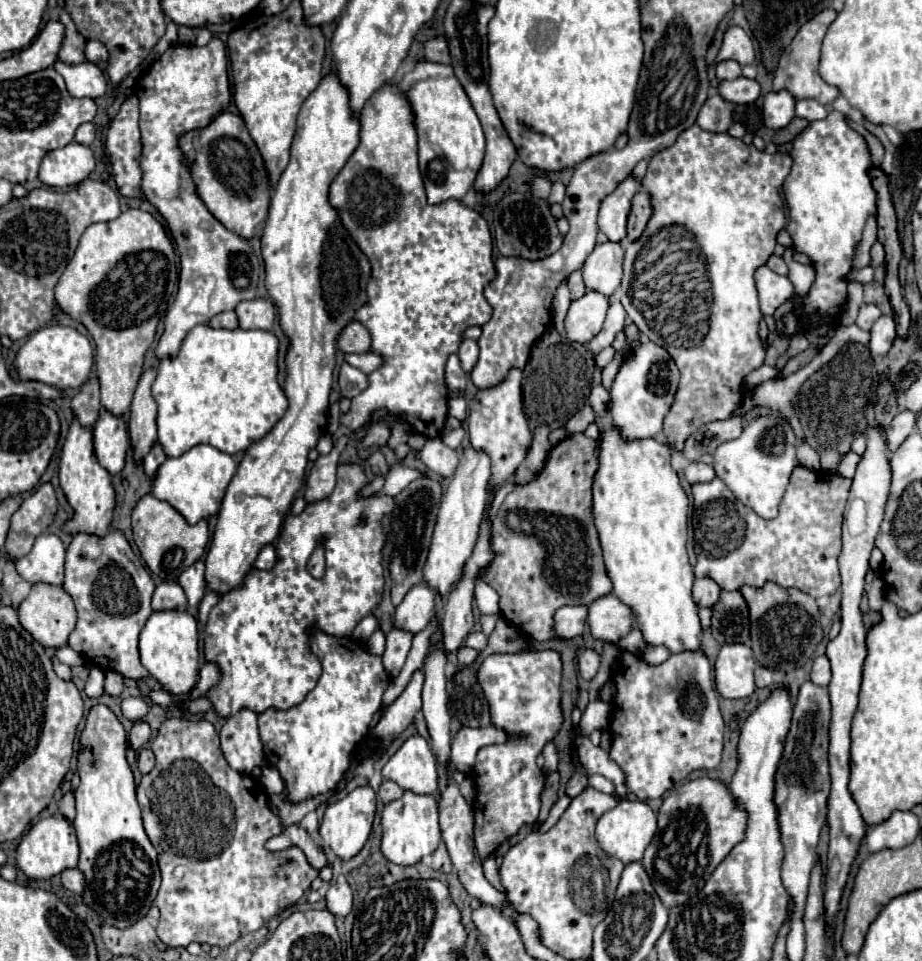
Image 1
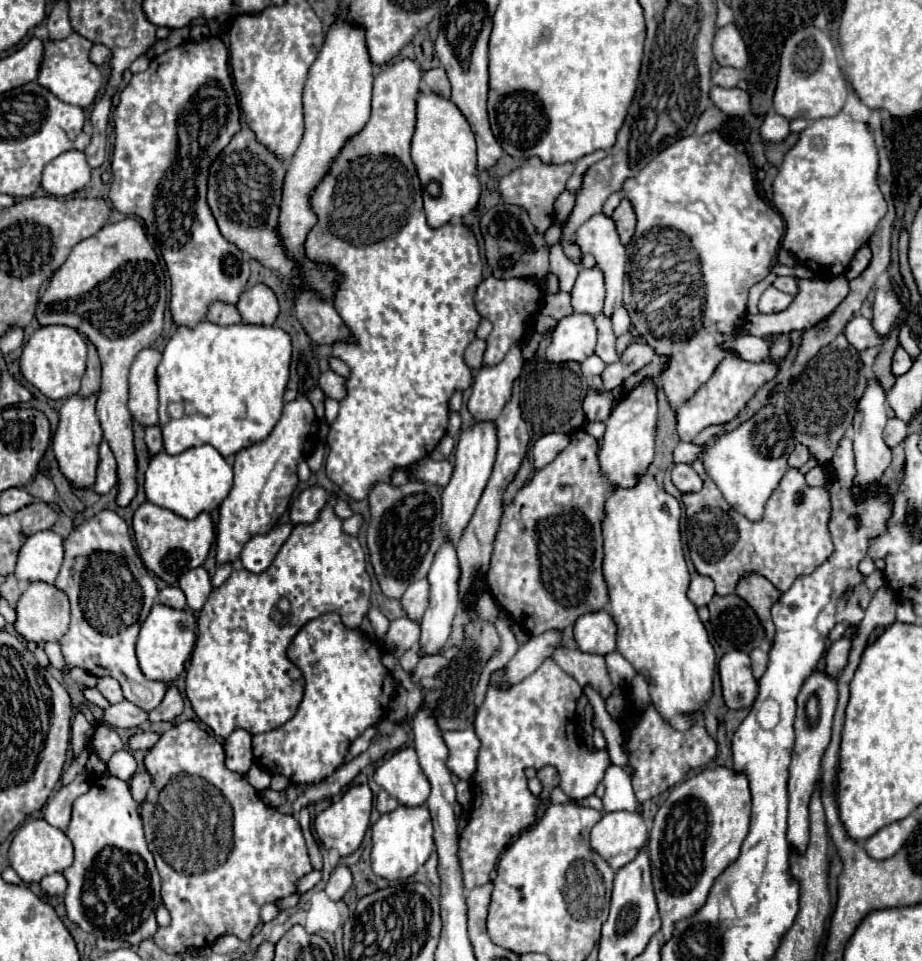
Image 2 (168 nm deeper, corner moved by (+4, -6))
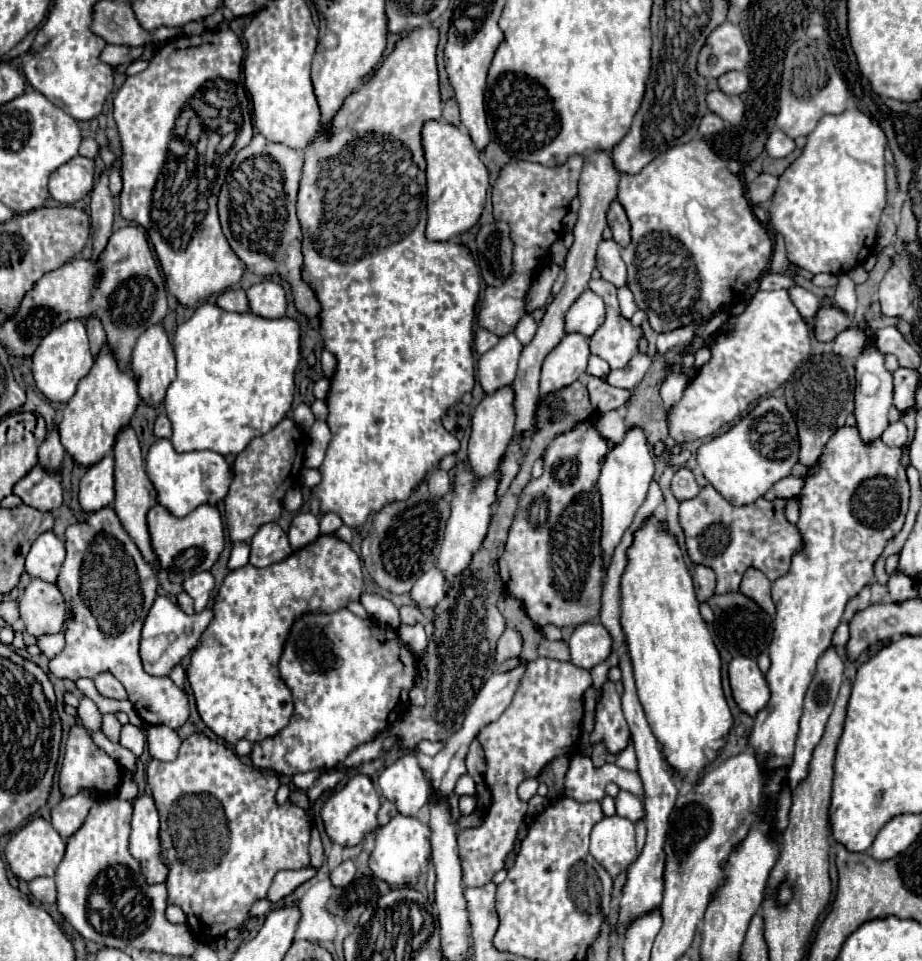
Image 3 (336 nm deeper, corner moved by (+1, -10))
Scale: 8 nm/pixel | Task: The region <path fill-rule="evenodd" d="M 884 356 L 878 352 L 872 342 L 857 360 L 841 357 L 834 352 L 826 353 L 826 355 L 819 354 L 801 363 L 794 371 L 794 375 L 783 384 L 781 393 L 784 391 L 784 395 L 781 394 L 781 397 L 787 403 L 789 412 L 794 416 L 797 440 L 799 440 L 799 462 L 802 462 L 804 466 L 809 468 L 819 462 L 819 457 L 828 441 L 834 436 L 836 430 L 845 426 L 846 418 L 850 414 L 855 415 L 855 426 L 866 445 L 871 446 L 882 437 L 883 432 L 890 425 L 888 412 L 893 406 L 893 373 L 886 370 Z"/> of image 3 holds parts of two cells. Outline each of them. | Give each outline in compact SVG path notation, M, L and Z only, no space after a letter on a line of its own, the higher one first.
M872 342L864 349L863 353L855 360L856 389L853 414L855 415L856 428L860 438L866 445L871 446L888 428L889 411L893 406L893 373L886 370L884 366L885 355L878 352Z
M831 352L810 357L801 363L794 375L783 384L782 399L795 419L799 440L799 462L807 468L819 462L819 457L836 430L845 426L846 418L853 414L856 389L855 360Z

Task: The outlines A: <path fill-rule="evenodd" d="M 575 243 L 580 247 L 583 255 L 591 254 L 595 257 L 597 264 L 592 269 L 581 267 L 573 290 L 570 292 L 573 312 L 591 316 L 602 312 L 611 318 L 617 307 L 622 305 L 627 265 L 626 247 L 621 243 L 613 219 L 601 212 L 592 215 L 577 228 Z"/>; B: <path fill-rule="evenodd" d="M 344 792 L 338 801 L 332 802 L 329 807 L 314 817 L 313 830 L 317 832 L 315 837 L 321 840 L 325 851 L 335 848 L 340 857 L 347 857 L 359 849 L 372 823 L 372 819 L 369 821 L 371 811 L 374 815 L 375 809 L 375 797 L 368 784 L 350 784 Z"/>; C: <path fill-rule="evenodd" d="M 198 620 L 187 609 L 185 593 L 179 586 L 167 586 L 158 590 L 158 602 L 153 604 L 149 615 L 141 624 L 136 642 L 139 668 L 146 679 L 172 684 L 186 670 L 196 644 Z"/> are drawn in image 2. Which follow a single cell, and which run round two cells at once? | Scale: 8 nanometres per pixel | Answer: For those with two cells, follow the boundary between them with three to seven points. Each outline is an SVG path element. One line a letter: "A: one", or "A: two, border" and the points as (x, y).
A: two, border (597, 265), (602, 275), (605, 289), (602, 312)
B: one
C: two, border (158, 602), (173, 608), (186, 609)

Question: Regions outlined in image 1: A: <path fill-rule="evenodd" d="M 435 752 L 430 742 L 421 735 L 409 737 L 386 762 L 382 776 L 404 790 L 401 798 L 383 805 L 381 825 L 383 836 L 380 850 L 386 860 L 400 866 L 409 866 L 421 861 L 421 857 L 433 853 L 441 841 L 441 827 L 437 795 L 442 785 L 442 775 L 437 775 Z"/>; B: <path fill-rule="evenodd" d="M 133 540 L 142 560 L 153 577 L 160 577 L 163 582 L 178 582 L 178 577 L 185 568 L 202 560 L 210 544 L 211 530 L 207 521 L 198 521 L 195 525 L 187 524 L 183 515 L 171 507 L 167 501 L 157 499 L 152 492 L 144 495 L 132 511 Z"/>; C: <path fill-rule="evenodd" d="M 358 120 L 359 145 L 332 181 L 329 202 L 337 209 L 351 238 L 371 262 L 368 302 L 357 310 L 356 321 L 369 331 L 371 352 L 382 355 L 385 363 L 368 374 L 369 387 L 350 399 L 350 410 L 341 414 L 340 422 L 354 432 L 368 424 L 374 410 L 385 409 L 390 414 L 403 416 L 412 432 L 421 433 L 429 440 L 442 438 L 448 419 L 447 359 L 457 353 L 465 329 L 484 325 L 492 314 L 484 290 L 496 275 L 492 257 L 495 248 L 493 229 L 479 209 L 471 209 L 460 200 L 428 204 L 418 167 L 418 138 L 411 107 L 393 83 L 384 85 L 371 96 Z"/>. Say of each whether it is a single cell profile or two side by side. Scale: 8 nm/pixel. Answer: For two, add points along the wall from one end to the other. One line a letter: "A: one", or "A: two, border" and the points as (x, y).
A: two, border (404, 790), (407, 789), (412, 792), (436, 796)
B: one
C: one

